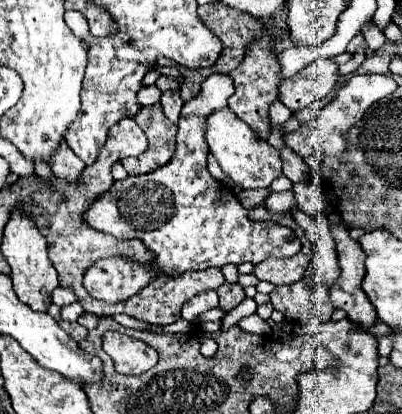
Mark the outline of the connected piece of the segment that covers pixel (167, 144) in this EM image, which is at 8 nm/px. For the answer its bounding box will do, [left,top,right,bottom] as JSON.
[120,101,176,175]

